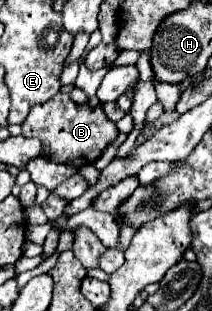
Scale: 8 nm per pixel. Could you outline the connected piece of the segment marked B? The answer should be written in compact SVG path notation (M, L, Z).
M57 93L49 101L35 105L27 119L21 123L25 137L39 137L45 149L51 151L51 159L57 163L69 163L73 167L83 167L95 163L101 151L117 137L117 127L111 123L101 107L91 109L89 105L77 105L67 93Z

